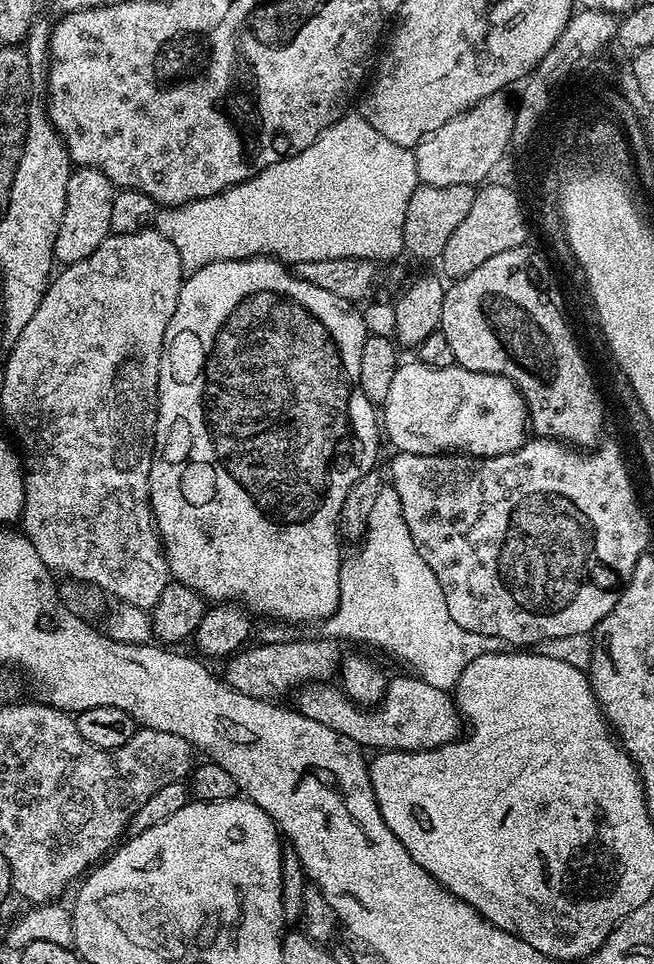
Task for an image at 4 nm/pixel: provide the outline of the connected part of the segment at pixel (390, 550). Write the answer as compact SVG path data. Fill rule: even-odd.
M385 490L378 494L370 513L370 522L366 526L366 534L359 541L356 553L345 559L340 566L340 601L334 614L323 621L323 635L337 642L357 640L360 644L373 644L392 656L397 656L404 664L409 664L411 671L419 679L430 686L438 686L438 690L448 692L455 689L458 678L474 658L488 652L501 651L502 641L497 636L474 634L470 630L460 628L454 618L450 618L450 610L446 610L446 594L442 594L442 586L438 586L438 578L434 578L434 570L422 562L422 554L418 554L418 546L414 546L414 538L410 538L410 530L406 526L406 518L402 518L402 502L398 502L398 494Z

